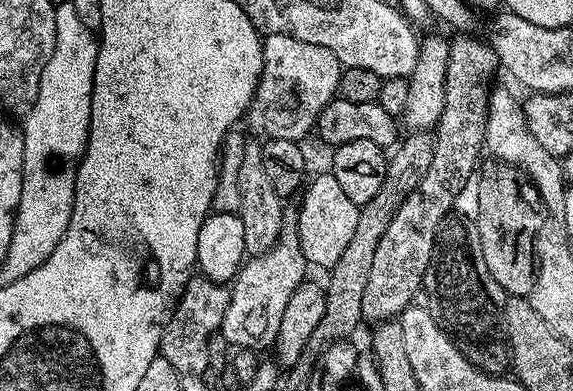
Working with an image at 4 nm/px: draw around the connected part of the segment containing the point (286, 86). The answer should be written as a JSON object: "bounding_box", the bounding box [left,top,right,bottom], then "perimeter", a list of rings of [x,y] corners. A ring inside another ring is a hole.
{"bounding_box":[254,32,339,141],"perimeter":[[[276,32],[264,35],[263,42],[263,73],[259,79],[259,88],[255,92],[254,103],[259,104],[259,116],[263,119],[263,128],[272,140],[302,141],[303,136],[312,135],[321,110],[329,101],[336,99],[339,90],[339,59],[325,46],[317,46],[313,42],[301,42],[289,34]]]}

